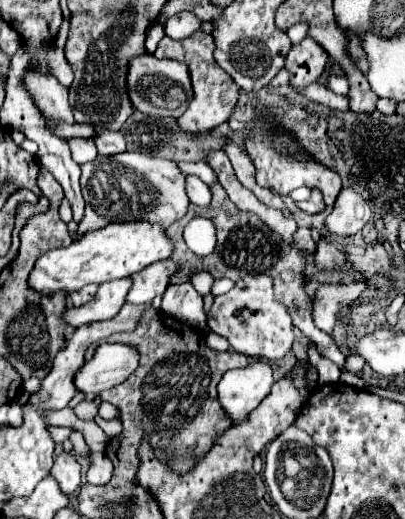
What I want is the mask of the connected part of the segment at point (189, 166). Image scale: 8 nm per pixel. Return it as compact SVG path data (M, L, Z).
M204 161L199 162L179 162L180 170L186 175L197 175L209 187L218 182L215 171Z

